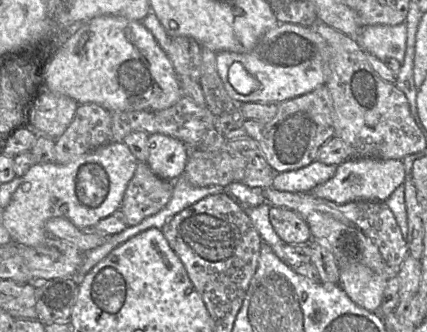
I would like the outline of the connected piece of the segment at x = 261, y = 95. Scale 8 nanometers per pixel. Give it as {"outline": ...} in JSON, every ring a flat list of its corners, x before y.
{"outline":[[281,22,266,31,248,52,215,54,216,72,228,96,243,103,281,103,325,85,329,49,311,27]]}

